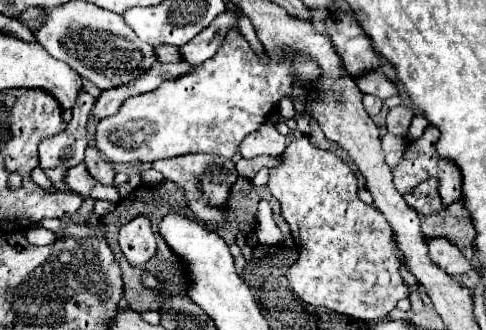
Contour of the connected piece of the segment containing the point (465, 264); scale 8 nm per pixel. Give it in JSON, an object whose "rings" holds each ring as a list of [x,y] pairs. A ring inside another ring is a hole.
{"rings":[[[426,238],[426,246],[430,260],[434,260],[434,264],[440,266],[446,274],[460,276],[470,270],[470,260],[466,260],[462,252],[446,238]]]}

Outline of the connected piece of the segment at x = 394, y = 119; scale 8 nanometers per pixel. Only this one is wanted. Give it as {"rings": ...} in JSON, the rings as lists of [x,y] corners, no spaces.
{"rings":[[[396,106],[396,108],[390,108],[388,112],[388,118],[386,118],[386,128],[388,132],[392,132],[394,136],[406,136],[408,132],[408,126],[412,122],[412,116],[414,116],[414,110],[408,108],[408,106]]]}

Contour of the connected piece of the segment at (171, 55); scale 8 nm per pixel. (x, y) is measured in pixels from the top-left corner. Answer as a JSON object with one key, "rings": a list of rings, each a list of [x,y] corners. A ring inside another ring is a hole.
{"rings":[[[164,44],[164,46],[158,46],[156,52],[158,52],[158,58],[160,58],[162,62],[180,62],[180,60],[182,60],[178,46],[166,46],[166,44]]]}

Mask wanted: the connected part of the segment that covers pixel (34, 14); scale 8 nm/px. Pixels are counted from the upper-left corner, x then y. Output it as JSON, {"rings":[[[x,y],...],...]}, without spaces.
{"rings":[[[30,6],[30,8],[26,8],[24,12],[18,14],[18,22],[24,24],[26,28],[32,28],[32,30],[36,30],[38,26],[42,26],[44,18],[46,18],[46,14],[44,14],[44,10],[38,8],[38,6]]]}

